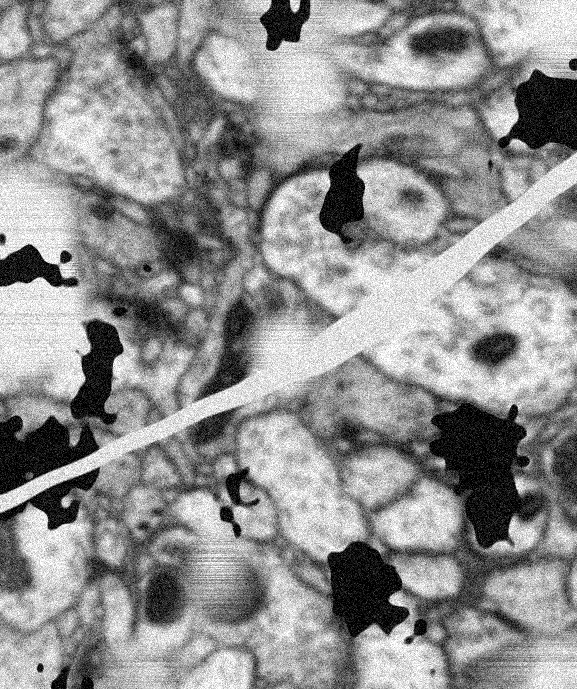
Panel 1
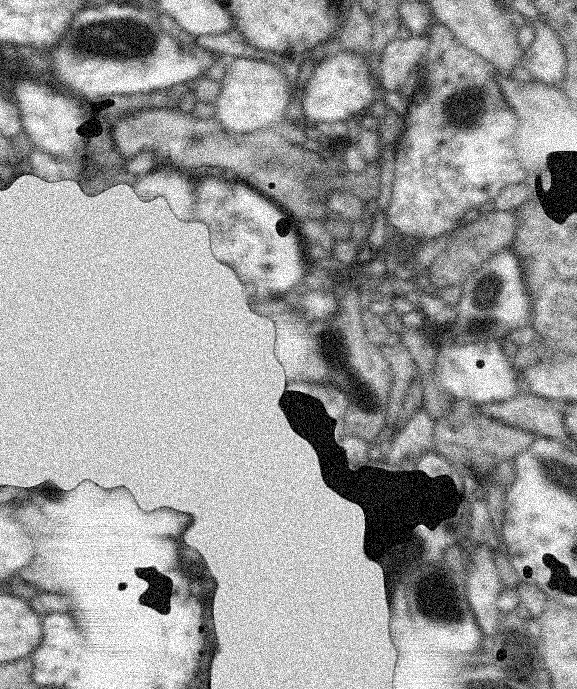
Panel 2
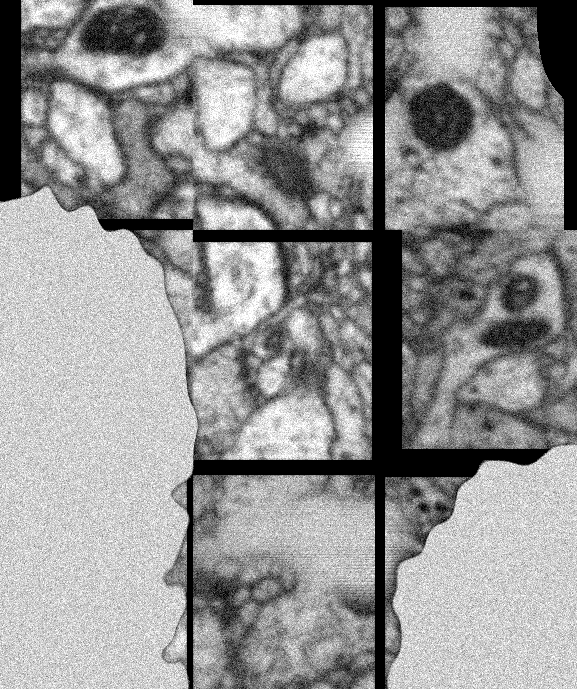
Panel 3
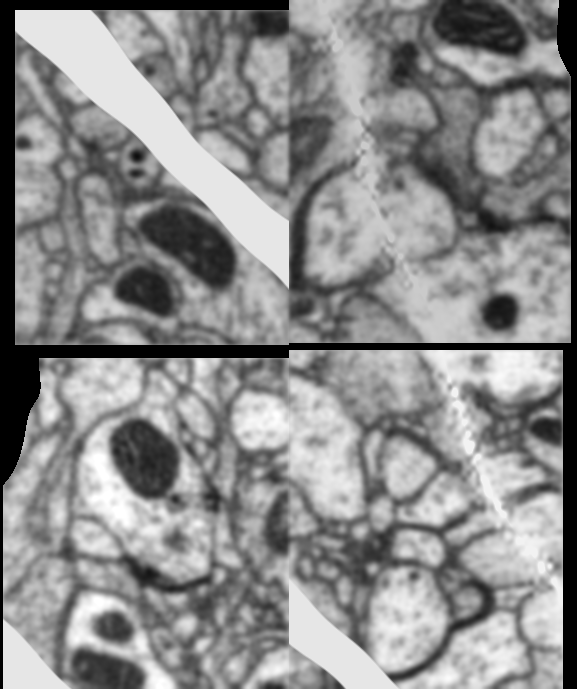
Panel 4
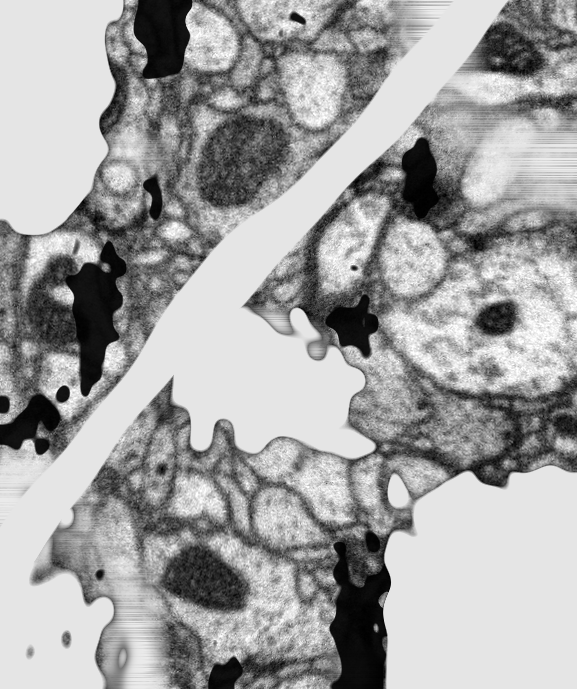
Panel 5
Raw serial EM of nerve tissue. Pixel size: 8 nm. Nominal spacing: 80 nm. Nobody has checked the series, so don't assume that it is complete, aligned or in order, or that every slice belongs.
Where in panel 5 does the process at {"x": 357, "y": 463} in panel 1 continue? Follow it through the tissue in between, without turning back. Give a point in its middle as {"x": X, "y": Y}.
{"x": 413, "y": 482}

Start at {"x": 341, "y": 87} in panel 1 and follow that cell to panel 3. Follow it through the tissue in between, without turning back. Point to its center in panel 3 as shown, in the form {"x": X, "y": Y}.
{"x": 225, "y": 95}

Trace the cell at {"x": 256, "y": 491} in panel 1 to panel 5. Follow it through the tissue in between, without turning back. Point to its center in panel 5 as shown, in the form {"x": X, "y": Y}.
{"x": 281, "y": 519}

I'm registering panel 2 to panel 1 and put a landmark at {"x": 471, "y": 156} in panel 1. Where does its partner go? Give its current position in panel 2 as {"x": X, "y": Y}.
{"x": 99, "y": 152}

